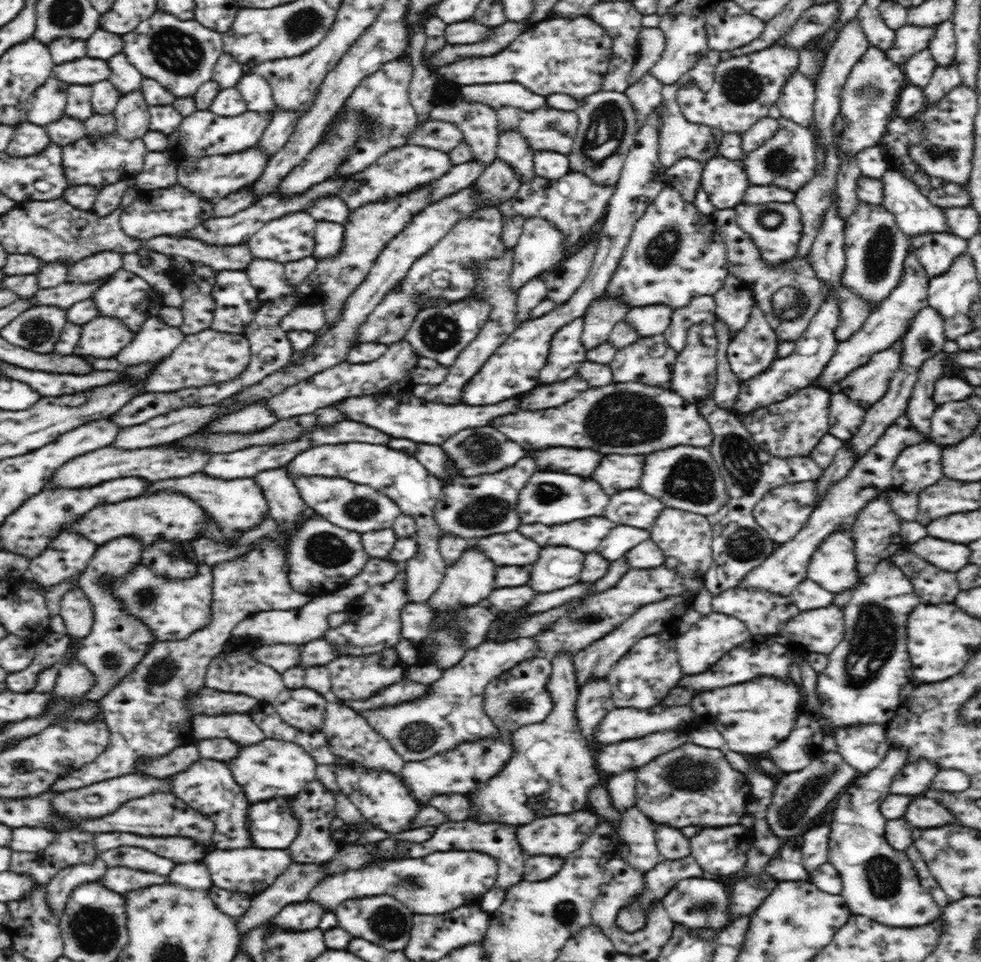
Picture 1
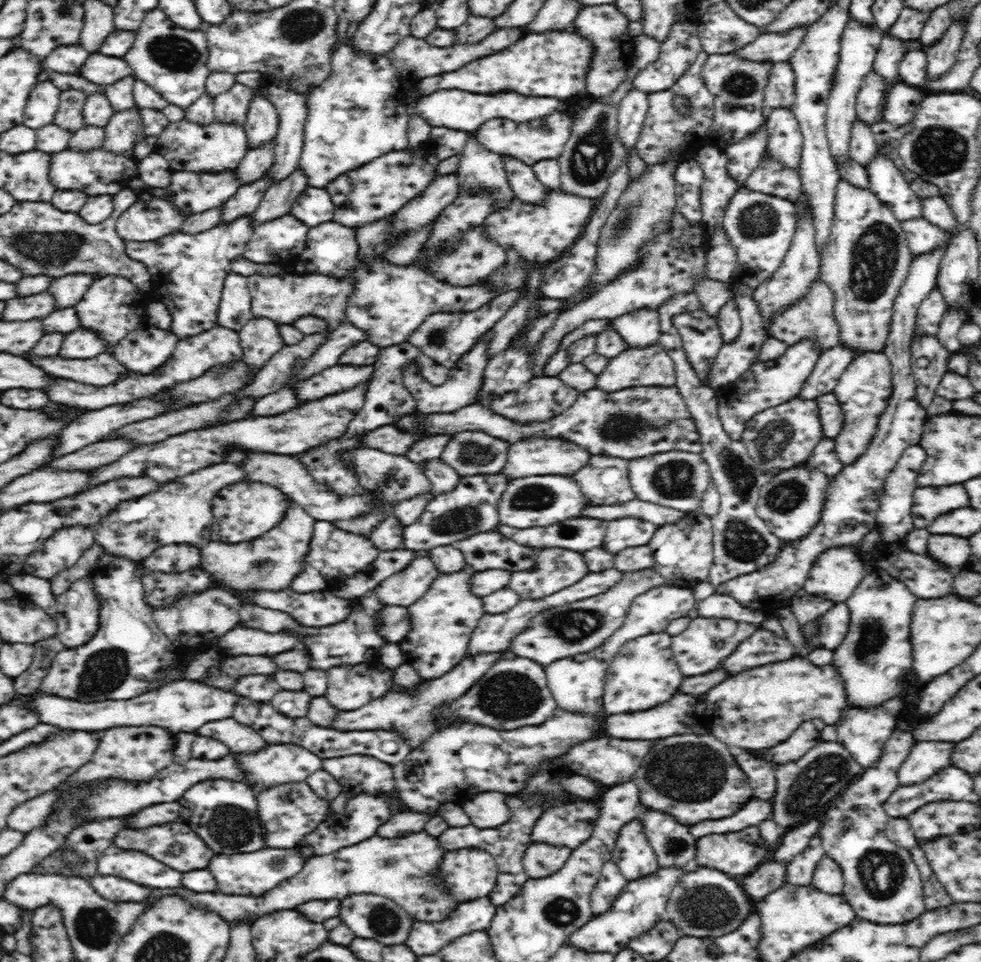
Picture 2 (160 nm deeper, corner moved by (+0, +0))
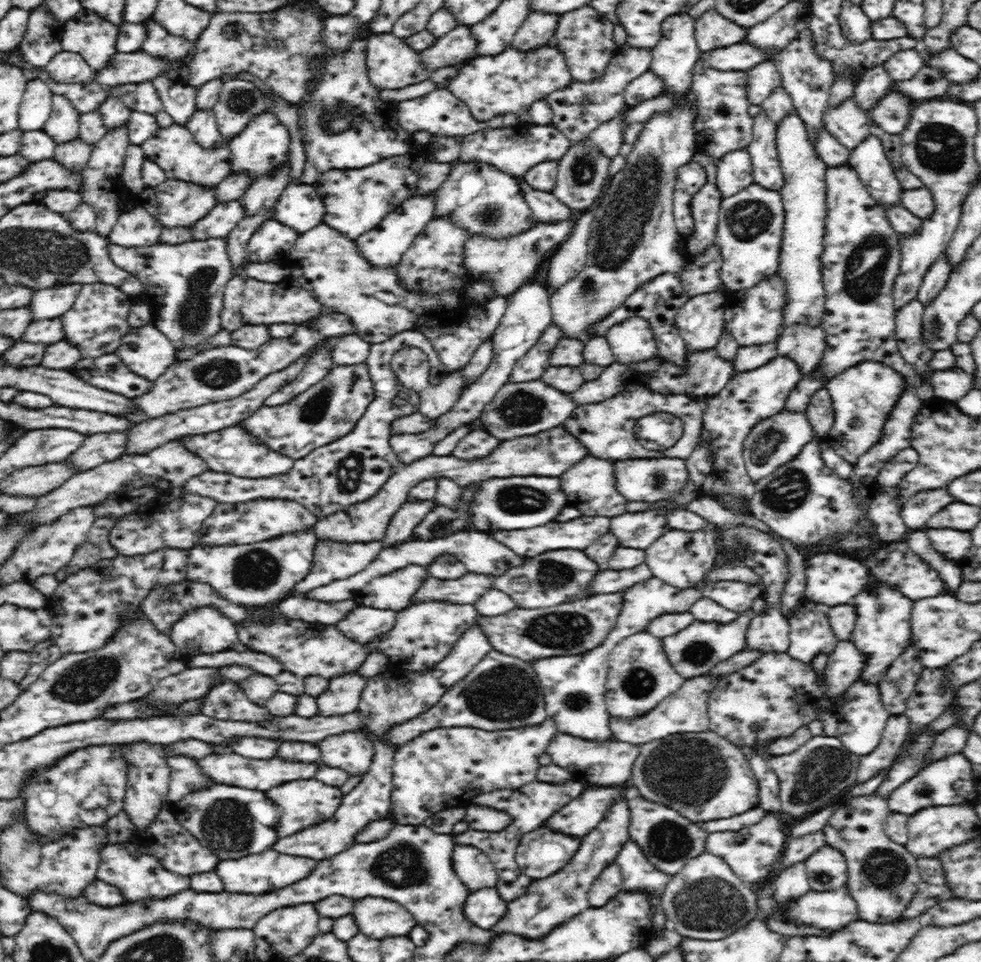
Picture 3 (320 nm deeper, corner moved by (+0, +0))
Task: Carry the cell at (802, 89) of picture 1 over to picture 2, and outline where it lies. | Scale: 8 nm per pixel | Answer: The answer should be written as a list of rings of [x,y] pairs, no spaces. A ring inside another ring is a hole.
[[[776,60],[764,89],[763,106],[791,109],[795,97],[795,74],[788,61]]]

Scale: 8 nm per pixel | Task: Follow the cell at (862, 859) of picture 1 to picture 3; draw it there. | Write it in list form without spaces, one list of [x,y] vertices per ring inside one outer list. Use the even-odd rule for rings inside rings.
[[[866,794],[840,803],[822,830],[826,844],[840,851],[845,858],[848,890],[856,901],[859,920],[874,924],[900,920],[921,881],[917,858],[905,845],[895,843],[885,833],[885,820],[890,813],[886,798]]]

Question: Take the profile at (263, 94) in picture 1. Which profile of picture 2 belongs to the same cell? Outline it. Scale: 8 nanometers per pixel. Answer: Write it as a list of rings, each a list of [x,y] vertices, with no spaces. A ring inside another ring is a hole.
[[[254,89],[254,98],[247,109],[247,119],[243,124],[247,136],[247,148],[258,148],[274,140],[278,132],[278,113],[272,101],[262,97]]]

